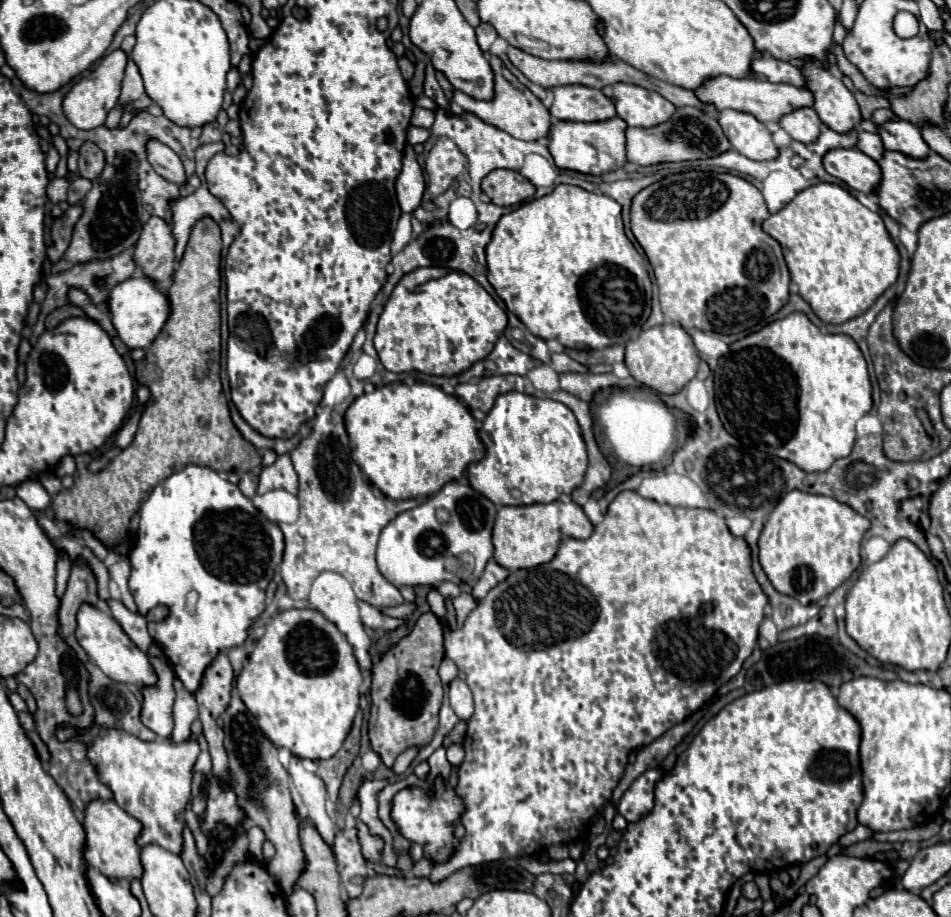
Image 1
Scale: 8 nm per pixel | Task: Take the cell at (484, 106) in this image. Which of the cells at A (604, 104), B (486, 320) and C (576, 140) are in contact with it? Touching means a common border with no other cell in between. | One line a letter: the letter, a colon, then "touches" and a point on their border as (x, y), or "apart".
A: touches (550, 114)
B: apart
C: touches (549, 128)

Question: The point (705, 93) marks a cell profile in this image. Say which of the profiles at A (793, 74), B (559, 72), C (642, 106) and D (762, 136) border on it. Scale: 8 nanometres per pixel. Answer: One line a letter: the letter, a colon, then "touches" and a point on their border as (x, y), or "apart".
A: touches (775, 82)
B: touches (703, 103)
C: apart
D: touches (743, 111)

